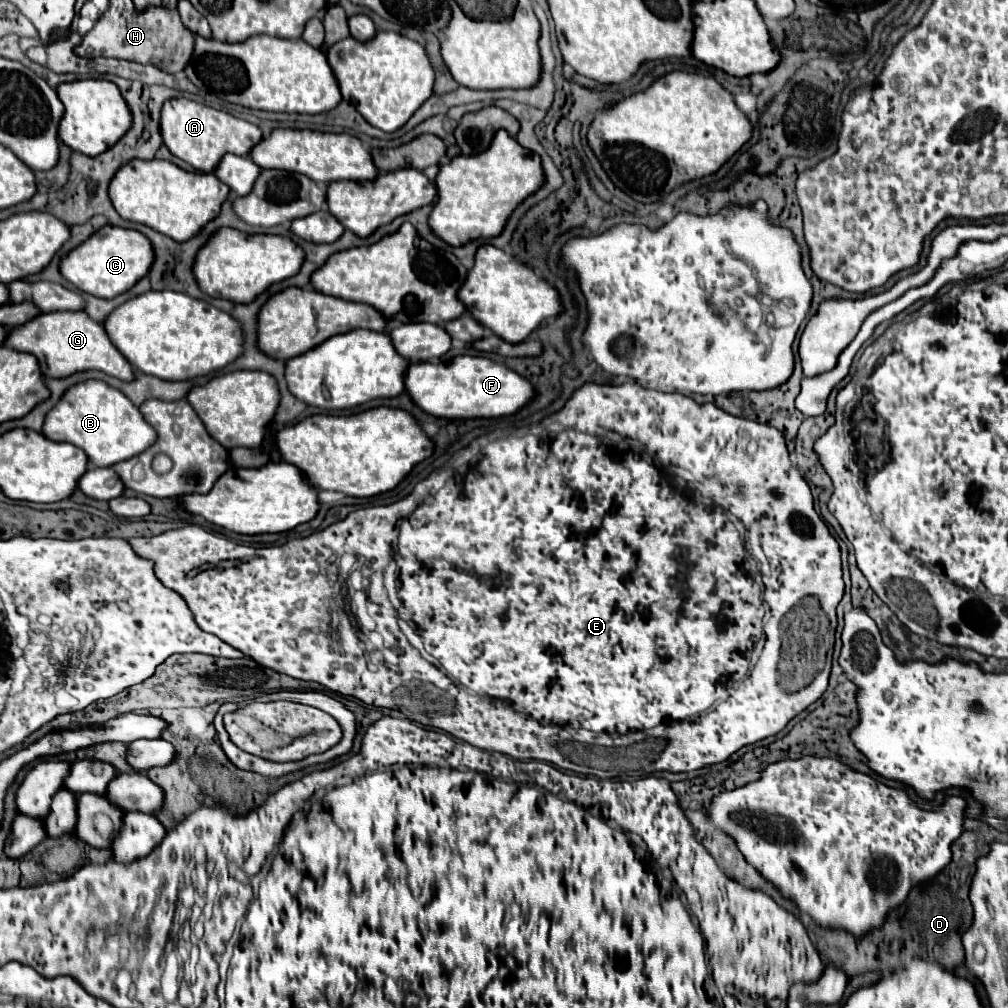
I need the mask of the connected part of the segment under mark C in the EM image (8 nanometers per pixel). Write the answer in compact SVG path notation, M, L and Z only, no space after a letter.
M106 224L94 234L90 234L88 240L84 240L80 246L76 246L74 250L66 252L60 258L60 274L86 294L100 298L114 298L126 292L130 286L134 286L138 278L148 274L152 258L154 252L146 236L142 236L136 230Z

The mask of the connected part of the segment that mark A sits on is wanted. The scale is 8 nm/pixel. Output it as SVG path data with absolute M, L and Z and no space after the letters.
M172 98L162 104L160 136L164 146L168 146L168 150L176 158L188 162L200 172L212 172L226 152L246 156L250 148L260 142L262 132L254 124L242 118L236 118L228 112L198 104L188 98Z

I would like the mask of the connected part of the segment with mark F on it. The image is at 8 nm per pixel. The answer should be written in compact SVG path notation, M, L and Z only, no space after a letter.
M456 356L450 362L410 364L404 376L406 394L426 414L438 418L498 418L518 412L532 396L532 384L506 368L480 356Z

